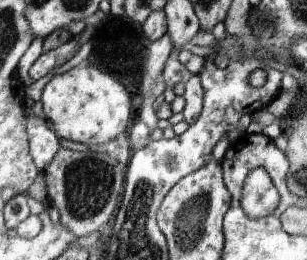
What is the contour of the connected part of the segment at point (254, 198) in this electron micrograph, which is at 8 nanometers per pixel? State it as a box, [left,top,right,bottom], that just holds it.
[241,168,280,219]

